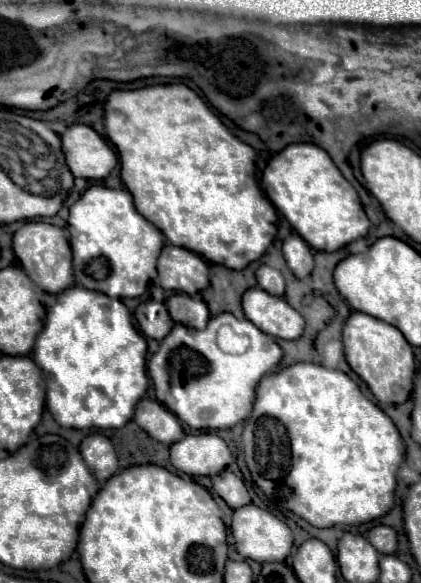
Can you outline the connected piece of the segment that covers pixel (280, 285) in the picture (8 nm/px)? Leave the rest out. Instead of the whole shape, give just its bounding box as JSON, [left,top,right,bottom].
[256,266,284,296]

